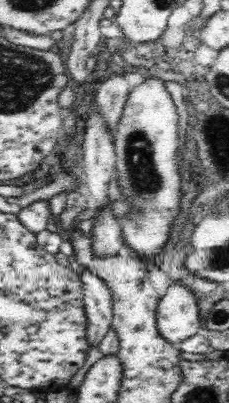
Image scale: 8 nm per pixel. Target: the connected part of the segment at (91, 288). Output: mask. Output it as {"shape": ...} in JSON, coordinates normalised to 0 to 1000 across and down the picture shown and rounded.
{"shape":[[[362,672],[349,682],[362,707],[362,747],[371,754],[371,782],[380,789],[376,844],[393,864],[432,866],[432,851],[485,821],[498,772],[489,727],[450,692],[406,672]]]}

